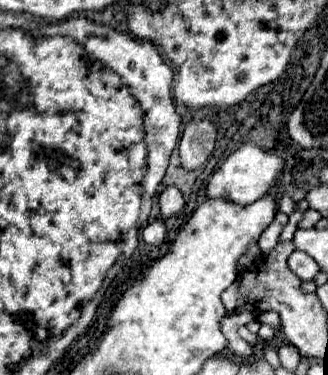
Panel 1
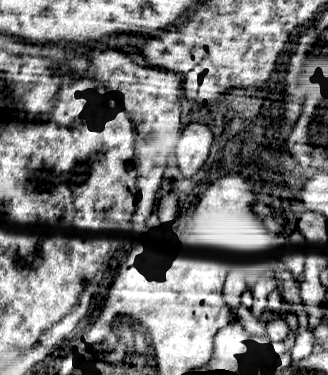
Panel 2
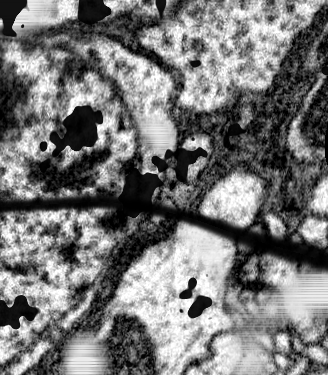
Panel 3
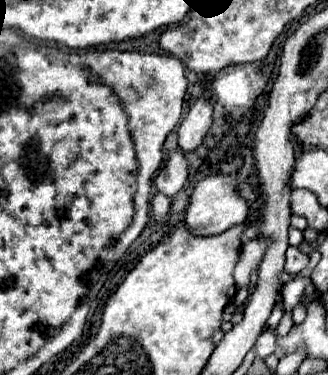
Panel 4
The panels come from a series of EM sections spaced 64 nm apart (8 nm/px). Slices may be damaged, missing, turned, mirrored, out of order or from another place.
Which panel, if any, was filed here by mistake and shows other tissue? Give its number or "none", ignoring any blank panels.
none

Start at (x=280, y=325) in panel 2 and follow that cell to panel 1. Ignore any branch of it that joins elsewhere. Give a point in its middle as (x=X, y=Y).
(x=290, y=358)

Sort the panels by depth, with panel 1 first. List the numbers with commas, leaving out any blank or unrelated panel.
1, 3, 2, 4

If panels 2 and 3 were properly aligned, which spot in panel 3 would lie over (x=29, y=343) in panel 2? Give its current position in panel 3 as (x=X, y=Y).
(x=30, y=338)

